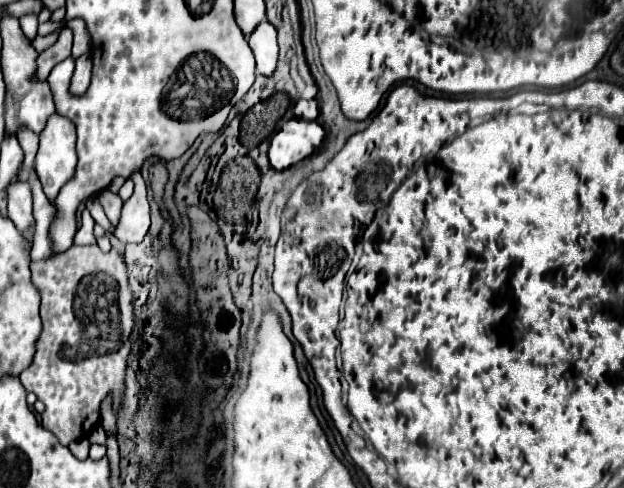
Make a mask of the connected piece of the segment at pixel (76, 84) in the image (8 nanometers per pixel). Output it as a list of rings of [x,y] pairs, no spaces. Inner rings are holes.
[[[81,55],[77,61],[77,67],[75,67],[75,73],[73,73],[73,79],[71,79],[71,95],[75,97],[81,97],[87,87],[89,87],[89,79],[91,79],[91,57],[89,55]]]

